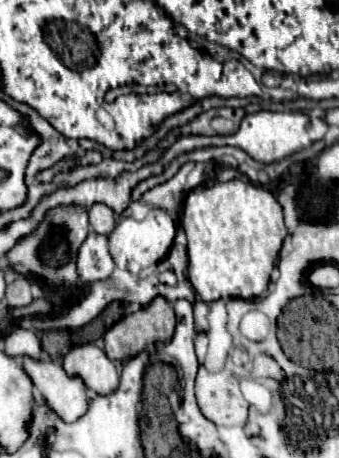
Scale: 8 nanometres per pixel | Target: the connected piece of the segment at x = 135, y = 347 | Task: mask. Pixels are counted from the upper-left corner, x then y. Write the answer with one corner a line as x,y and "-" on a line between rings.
157,297
151,305
139,309
137,313
123,317
119,323
115,323
105,333
105,337
103,337
105,339
105,353
113,361
129,361
151,343
157,343
157,341
169,343
173,337
173,331
175,331
175,323
177,323
177,319
175,319
173,307
163,297

